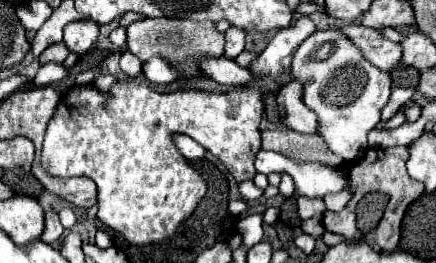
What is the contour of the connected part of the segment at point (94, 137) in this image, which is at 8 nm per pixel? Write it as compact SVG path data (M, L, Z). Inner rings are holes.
M302 17L294 27L286 27L276 33L268 47L248 65L254 75L254 83L244 87L234 87L226 93L206 93L196 89L180 89L174 93L158 93L150 85L136 81L118 81L110 87L108 95L100 93L92 85L72 87L58 103L54 117L48 123L44 147L42 147L42 167L52 177L88 177L98 187L98 219L106 227L124 235L132 245L164 243L180 233L182 223L194 213L200 197L204 197L204 179L186 157L178 151L174 135L192 135L202 147L206 147L214 157L218 157L236 181L248 181L256 175L254 157L260 151L260 121L264 111L264 99L276 91L278 85L286 85L292 79L292 57L300 43L316 30L316 25L308 17Z

